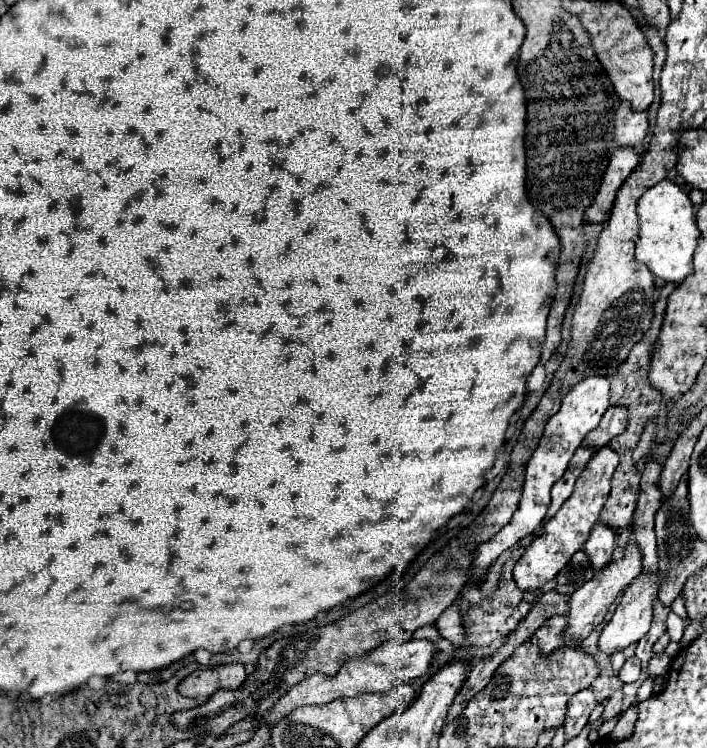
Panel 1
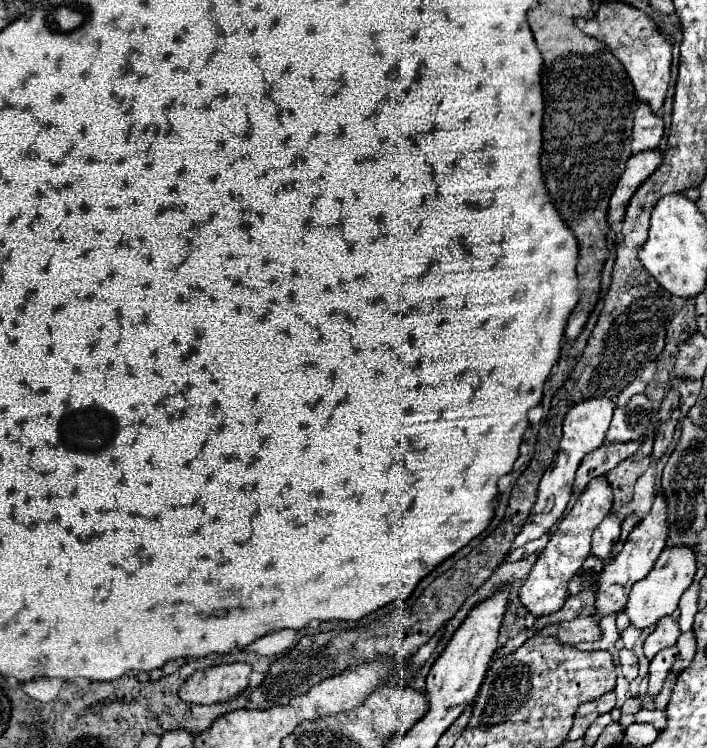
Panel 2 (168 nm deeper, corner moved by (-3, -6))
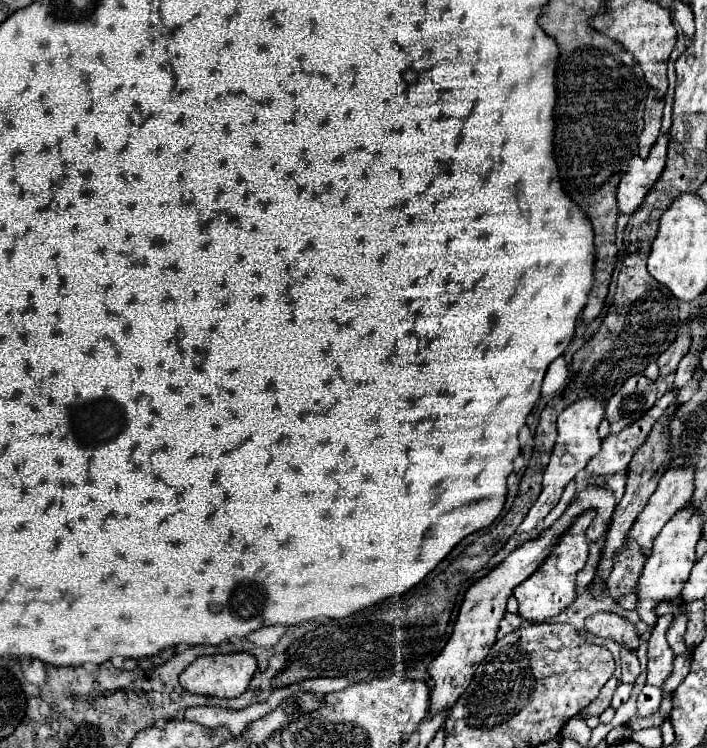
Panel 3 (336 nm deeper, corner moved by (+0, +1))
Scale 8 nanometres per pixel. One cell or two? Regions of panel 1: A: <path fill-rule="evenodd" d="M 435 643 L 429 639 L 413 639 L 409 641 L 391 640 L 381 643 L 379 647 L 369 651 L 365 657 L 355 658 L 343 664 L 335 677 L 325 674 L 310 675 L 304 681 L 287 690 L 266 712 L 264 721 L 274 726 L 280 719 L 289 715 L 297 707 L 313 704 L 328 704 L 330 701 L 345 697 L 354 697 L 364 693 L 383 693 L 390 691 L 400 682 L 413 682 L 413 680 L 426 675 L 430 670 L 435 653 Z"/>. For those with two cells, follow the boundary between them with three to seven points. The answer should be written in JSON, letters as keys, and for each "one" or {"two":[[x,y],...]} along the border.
{"A":"one"}

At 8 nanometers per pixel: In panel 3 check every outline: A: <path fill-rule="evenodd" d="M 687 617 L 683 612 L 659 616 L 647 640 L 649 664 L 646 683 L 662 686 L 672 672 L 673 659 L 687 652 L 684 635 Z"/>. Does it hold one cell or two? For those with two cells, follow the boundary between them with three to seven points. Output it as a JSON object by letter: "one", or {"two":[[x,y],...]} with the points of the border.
{"A":{"two":[[674,615],[672,624],[666,630],[666,642],[674,656]]}}

